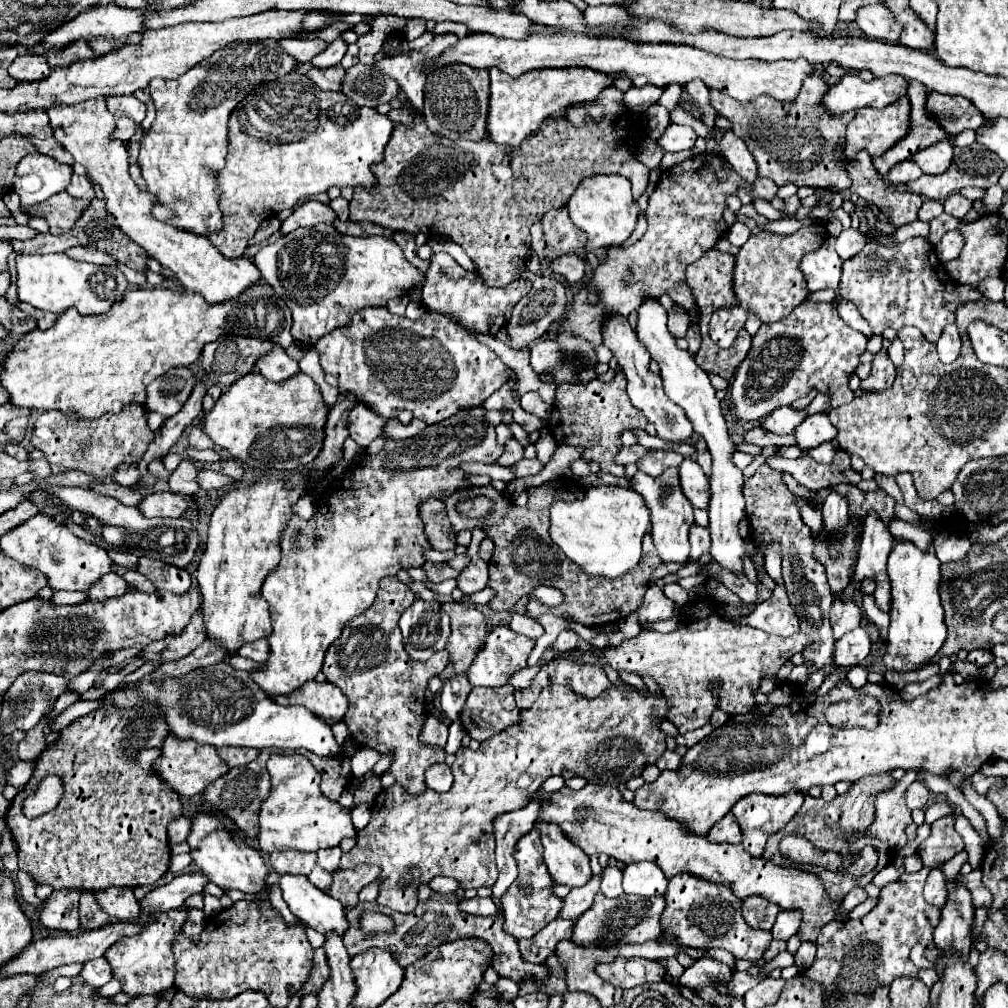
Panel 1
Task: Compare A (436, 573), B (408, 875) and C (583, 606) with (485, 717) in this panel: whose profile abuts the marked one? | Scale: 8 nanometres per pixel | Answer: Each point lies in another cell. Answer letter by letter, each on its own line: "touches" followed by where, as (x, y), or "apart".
A: apart
B: touches (504, 728)
C: apart

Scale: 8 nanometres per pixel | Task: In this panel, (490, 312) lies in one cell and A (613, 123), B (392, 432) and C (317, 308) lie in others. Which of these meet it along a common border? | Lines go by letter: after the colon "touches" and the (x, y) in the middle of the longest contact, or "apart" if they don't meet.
A: touches (493, 285)
B: apart
C: touches (425, 280)

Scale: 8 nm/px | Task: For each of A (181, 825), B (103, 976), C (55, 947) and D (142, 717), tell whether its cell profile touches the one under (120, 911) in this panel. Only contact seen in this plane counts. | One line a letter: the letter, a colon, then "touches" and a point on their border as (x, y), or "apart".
A: apart
B: apart
C: touches (126, 920)
D: touches (113, 886)

